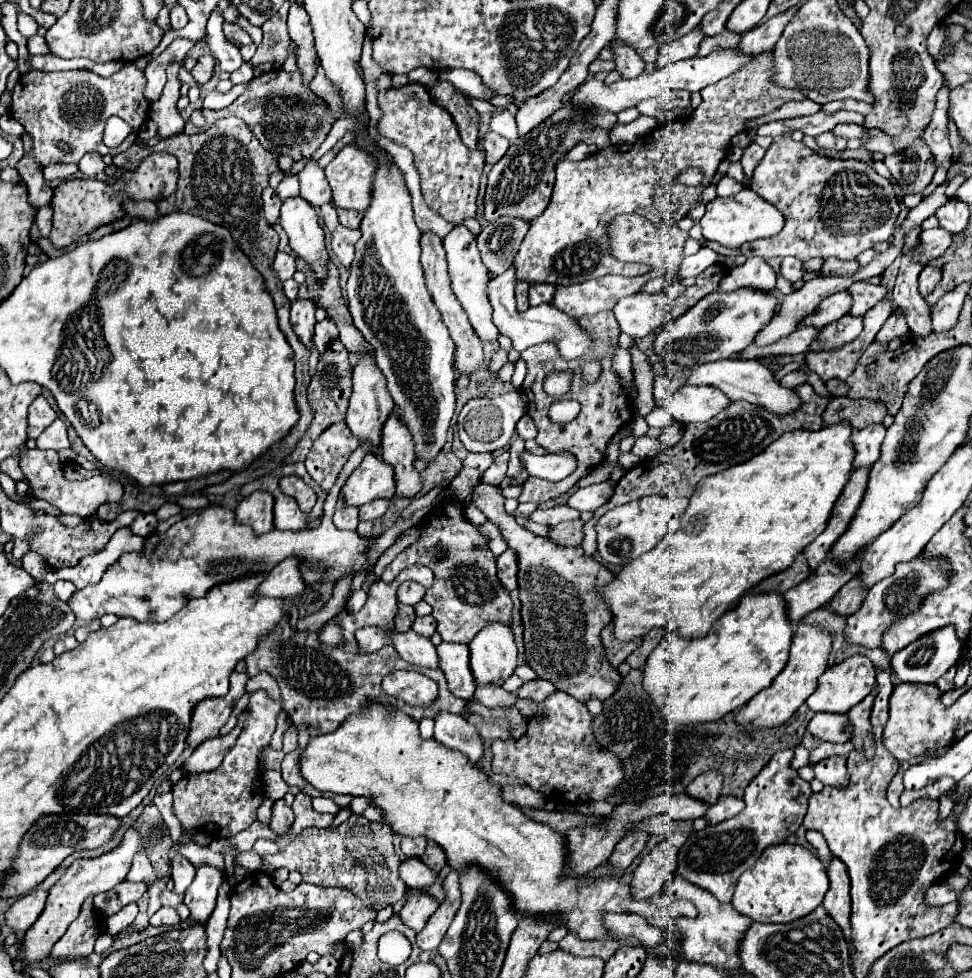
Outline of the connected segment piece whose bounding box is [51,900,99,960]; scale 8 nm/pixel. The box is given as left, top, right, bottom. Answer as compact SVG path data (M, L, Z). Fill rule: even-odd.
M87 900L87 904L83 904L83 912L79 914L79 918L67 928L63 938L51 948L51 956L69 954L75 960L85 960L85 954L93 952L99 930L95 928L95 924L91 924L91 910L93 910L93 900Z

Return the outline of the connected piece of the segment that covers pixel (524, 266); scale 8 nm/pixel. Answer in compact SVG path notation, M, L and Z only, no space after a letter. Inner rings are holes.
M771 52L759 54L751 66L703 88L703 100L691 116L667 122L635 144L609 146L581 162L561 160L557 164L551 202L543 214L529 222L529 232L515 256L517 280L527 280L529 284L551 282L561 286L581 284L607 274L645 274L645 266L624 264L611 256L607 226L621 214L645 214L657 228L663 228L677 224L697 208L703 190L713 184L717 166L729 152L731 138L743 132L749 120L771 114L789 100L801 102L807 98L799 88L779 88L773 82L773 72L775 60ZM689 166L697 166L705 172L707 180L703 180L701 186L683 186L677 182L677 174ZM669 196L673 196L673 202L667 202Z

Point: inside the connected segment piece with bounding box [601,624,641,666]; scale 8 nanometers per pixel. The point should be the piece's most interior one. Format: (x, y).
(617, 651)

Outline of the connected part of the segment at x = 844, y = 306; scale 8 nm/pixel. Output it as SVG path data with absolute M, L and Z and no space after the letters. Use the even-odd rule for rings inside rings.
M843 290L843 292L835 292L831 296L827 296L825 300L821 300L821 304L815 308L815 312L811 316L807 316L803 320L803 324L811 324L811 326L825 326L831 324L835 320L839 320L841 316L845 316L851 308L851 292Z

